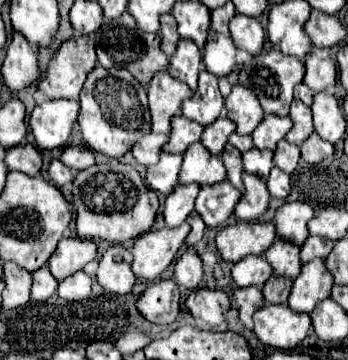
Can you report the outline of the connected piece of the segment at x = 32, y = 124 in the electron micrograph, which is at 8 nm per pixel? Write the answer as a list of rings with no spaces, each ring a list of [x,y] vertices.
[[[47,100],[37,104],[29,116],[29,128],[35,136],[35,144],[41,150],[63,148],[69,142],[73,122],[77,120],[77,100]]]

